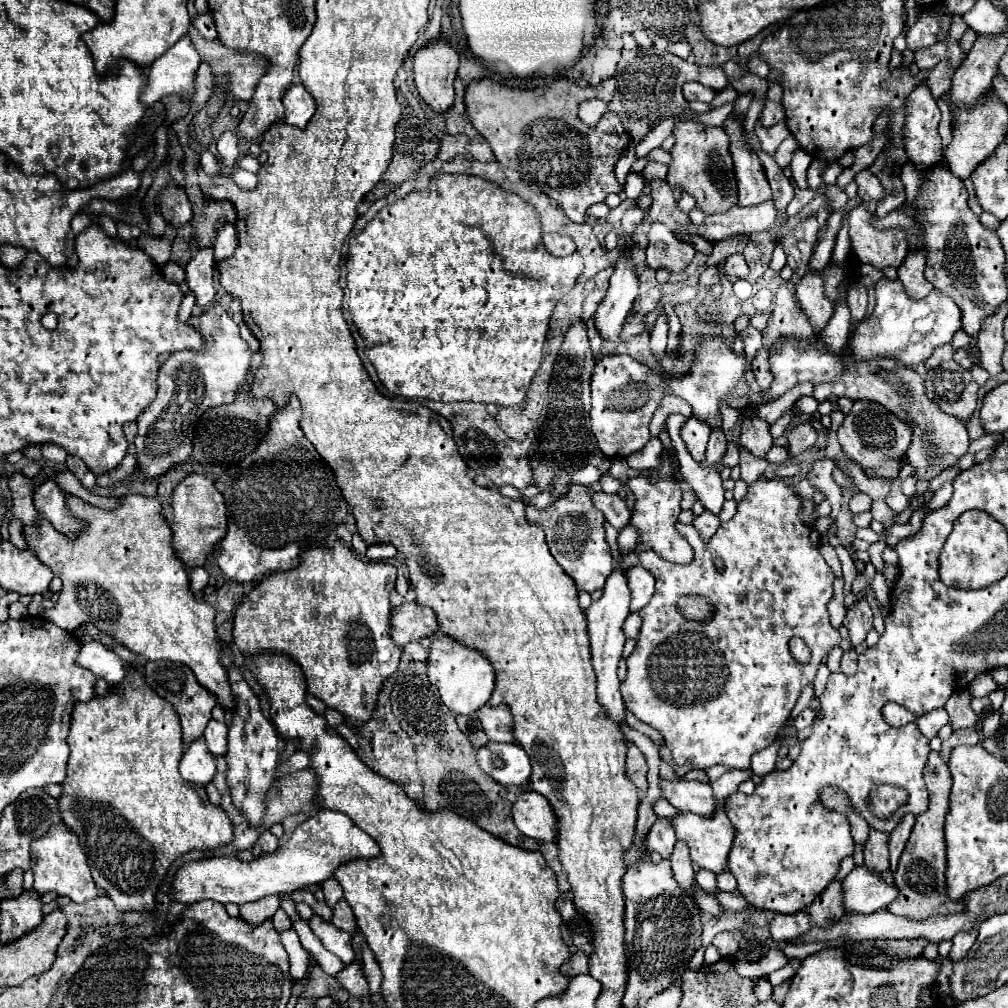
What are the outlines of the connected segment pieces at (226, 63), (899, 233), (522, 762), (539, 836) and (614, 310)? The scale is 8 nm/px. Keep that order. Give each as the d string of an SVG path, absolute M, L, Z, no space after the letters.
M194 26L188 36L200 58L210 64L216 84L226 86L226 94L234 100L250 100L268 62L254 52L236 52L214 44L214 40L202 38Z
M864 202L848 214L852 250L860 262L868 262L880 270L886 266L898 268L908 254L906 232L904 228L878 230L872 226L874 218Z
M488 742L478 750L480 768L504 786L524 786L530 780L532 766L520 744Z
M526 790L516 798L512 806L512 818L516 828L528 838L542 842L558 840L558 818L550 802L534 790Z
M628 254L618 258L610 286L594 312L594 326L604 342L618 342L624 320L638 296L638 276Z

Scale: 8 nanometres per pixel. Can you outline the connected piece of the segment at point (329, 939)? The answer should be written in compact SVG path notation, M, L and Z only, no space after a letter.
M314 914L310 918L310 928L322 940L322 944L332 954L336 954L344 964L350 964L350 960L354 960L354 950L350 946L350 934L348 932L338 930L332 924L326 924L318 914Z

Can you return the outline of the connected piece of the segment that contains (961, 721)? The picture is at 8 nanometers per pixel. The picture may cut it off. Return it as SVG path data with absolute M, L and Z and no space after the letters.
M966 688L956 690L948 702L946 702L946 710L950 714L950 724L954 730L958 728L972 728L976 724L976 712L970 706L970 692Z

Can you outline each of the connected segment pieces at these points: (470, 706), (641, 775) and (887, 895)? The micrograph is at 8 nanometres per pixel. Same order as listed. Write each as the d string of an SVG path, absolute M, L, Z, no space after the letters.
M442 634L430 646L428 678L438 688L442 702L452 708L454 714L472 714L490 700L496 682L496 672L492 662L480 650L464 646L452 640L450 636Z
M632 744L628 748L628 756L626 756L626 774L628 778L636 784L638 792L644 792L646 788L646 758L644 754L638 750L636 744Z
M864 864L856 866L844 878L844 904L850 912L876 912L884 910L898 894L896 884L886 884L882 878L876 878Z

